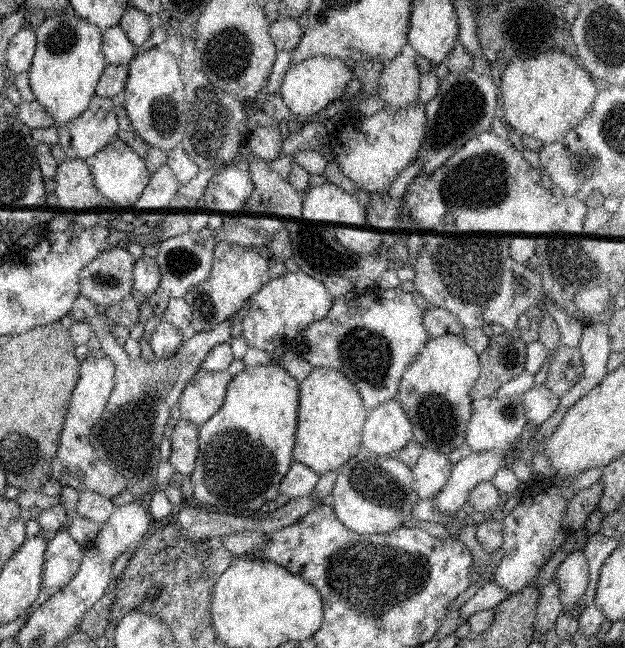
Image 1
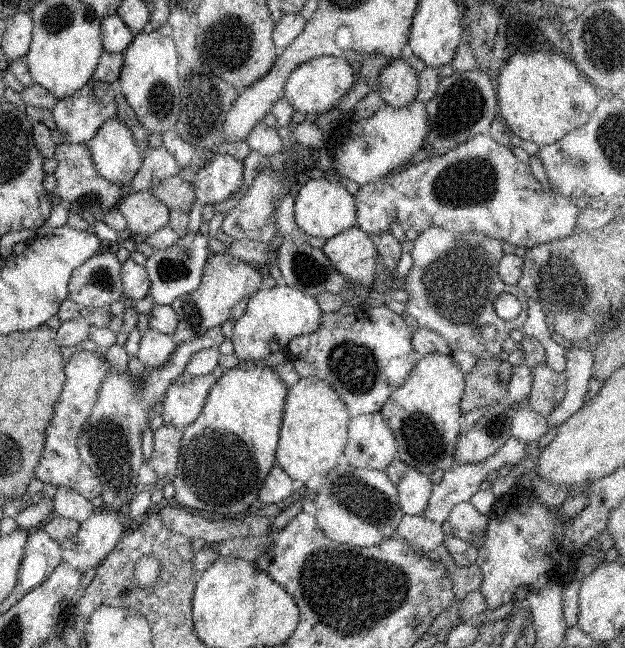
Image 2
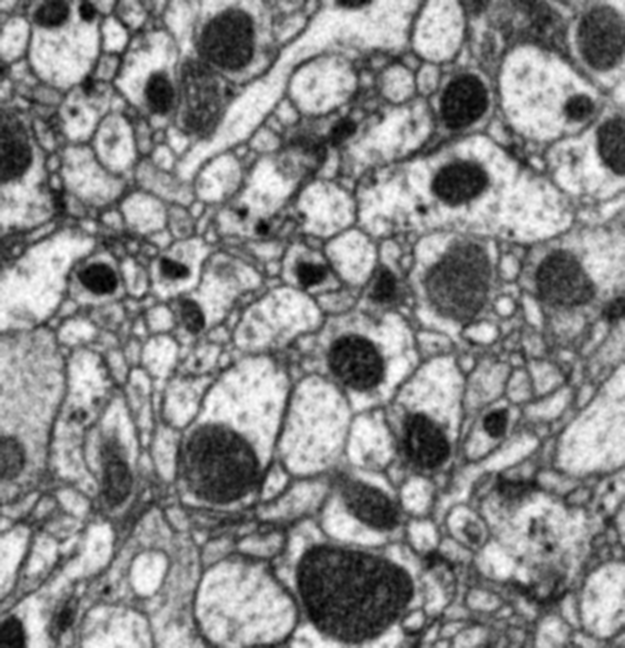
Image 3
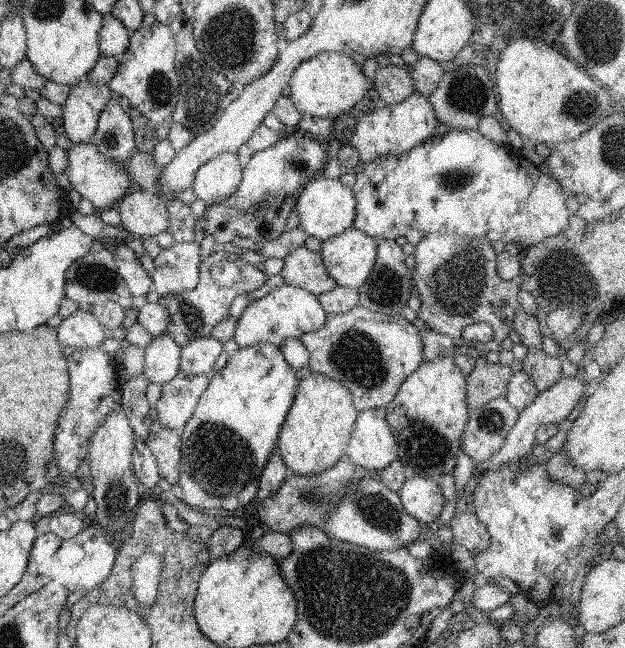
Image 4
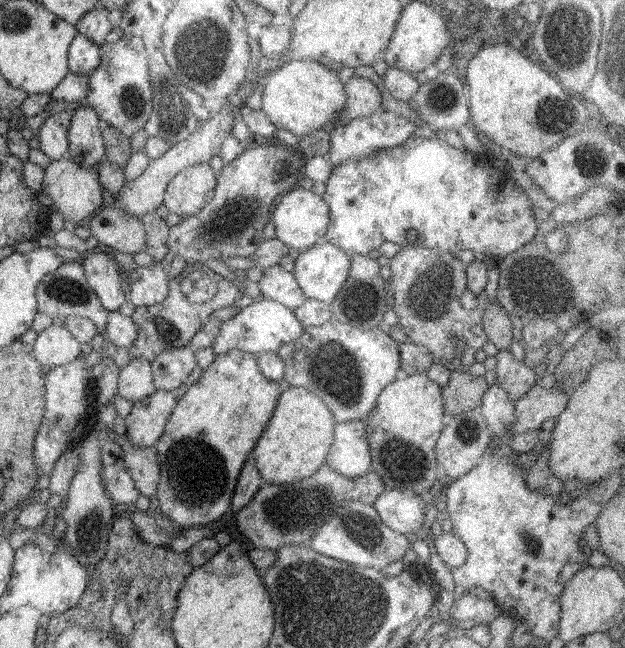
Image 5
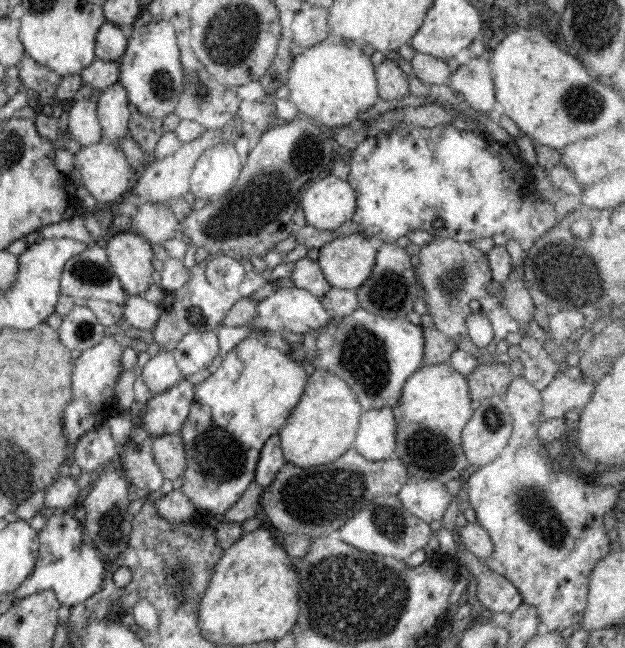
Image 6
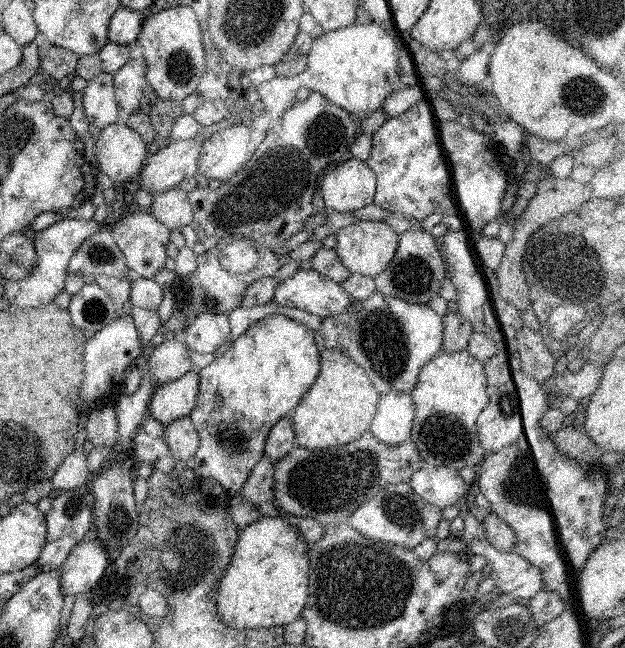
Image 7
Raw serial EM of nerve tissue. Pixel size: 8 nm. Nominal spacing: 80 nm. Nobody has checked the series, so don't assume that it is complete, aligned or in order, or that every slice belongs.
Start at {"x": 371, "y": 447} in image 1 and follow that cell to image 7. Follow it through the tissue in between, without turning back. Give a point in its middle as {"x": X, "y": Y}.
{"x": 392, "y": 425}

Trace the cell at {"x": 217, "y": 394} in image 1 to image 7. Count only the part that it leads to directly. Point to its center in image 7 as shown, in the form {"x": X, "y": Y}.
{"x": 172, "y": 401}

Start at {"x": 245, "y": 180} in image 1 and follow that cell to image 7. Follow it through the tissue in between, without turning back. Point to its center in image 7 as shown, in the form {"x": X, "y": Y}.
{"x": 223, "y": 154}

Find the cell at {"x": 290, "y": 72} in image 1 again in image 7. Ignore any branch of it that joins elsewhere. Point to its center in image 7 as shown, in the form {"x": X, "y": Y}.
{"x": 357, "y": 68}

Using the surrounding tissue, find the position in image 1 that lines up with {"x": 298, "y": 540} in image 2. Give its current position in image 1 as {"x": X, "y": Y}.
{"x": 320, "y": 531}

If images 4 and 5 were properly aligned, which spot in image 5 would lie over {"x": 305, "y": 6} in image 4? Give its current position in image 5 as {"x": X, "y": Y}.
{"x": 276, "y": 19}

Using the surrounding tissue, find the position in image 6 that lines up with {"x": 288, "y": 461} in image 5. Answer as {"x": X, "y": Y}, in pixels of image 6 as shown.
{"x": 312, "y": 448}

